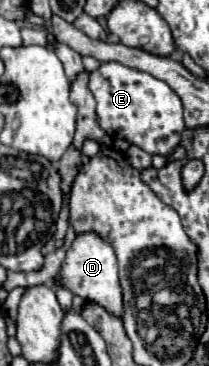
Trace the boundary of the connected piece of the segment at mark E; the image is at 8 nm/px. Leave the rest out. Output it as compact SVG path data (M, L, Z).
M102 62L90 72L88 88L96 98L96 116L100 128L112 138L126 140L150 156L170 156L186 130L182 118L182 102L178 94L162 80L128 68L120 62Z

